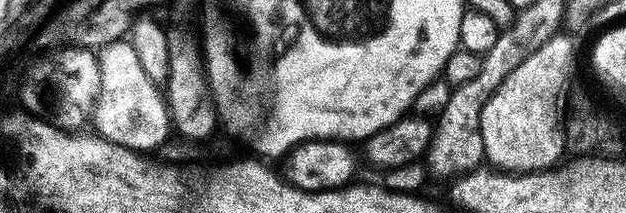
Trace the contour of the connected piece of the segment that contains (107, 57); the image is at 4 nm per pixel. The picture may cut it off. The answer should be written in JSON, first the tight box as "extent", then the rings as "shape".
{"extent":[92,38,172,152],"shape":[[[125,38],[97,48],[100,65],[100,89],[94,102],[92,127],[103,139],[129,151],[157,152],[172,135],[170,110],[163,94],[155,87],[136,57],[136,49]]]}

